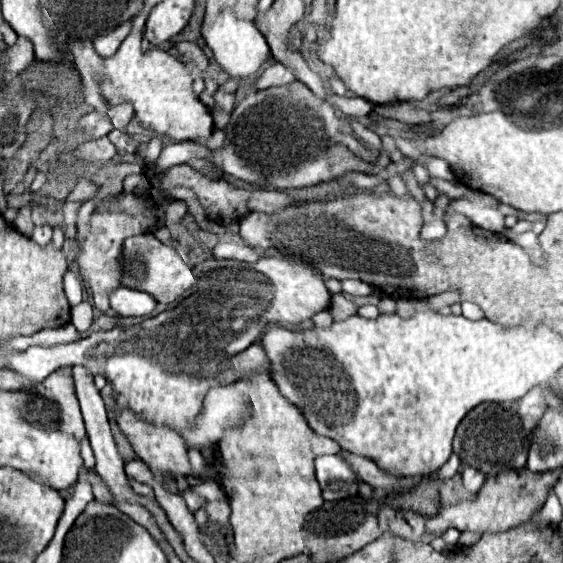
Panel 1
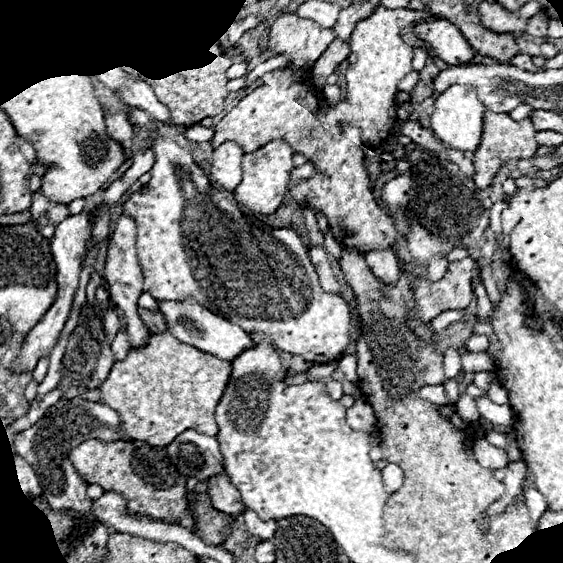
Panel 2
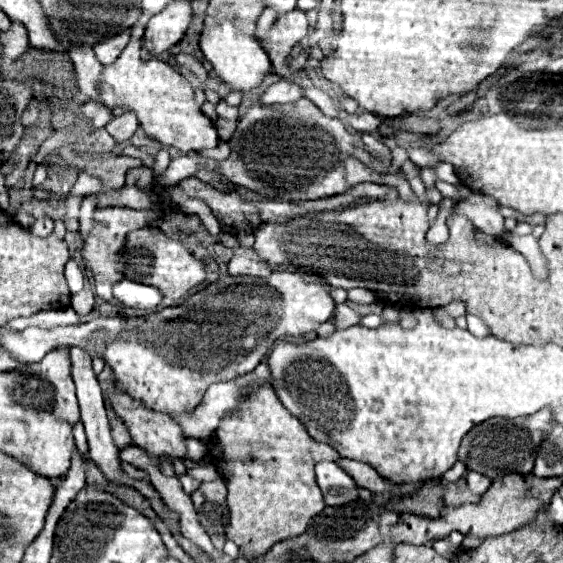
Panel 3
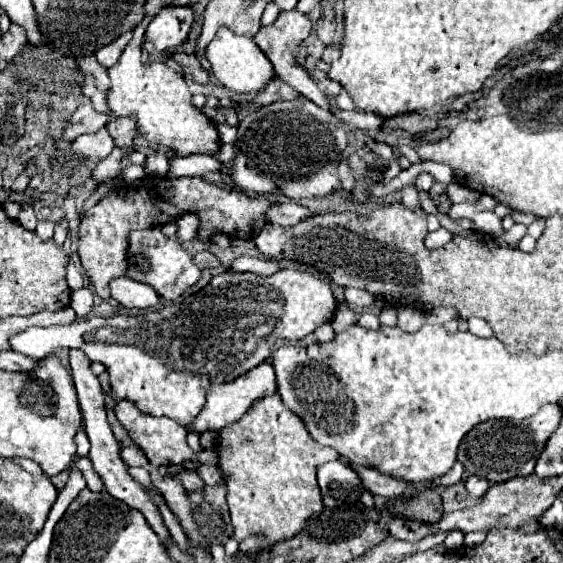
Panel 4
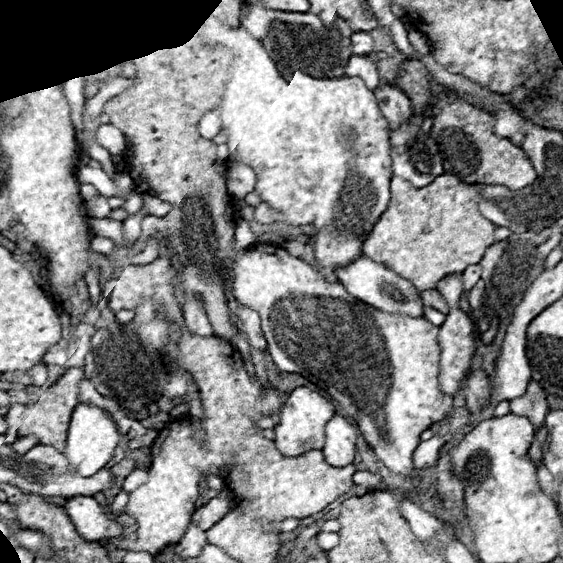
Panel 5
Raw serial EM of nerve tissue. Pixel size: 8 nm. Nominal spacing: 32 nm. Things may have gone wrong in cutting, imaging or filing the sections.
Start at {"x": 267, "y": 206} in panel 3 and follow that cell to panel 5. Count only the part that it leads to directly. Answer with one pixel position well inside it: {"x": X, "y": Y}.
{"x": 196, "y": 321}

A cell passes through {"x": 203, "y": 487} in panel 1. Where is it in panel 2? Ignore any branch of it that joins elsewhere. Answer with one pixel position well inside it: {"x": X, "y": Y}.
{"x": 121, "y": 346}

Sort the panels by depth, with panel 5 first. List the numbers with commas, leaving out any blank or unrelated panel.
5, 2, 4, 1, 3

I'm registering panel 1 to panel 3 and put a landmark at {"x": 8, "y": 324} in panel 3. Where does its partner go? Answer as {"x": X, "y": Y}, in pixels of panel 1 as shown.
{"x": 10, "y": 344}

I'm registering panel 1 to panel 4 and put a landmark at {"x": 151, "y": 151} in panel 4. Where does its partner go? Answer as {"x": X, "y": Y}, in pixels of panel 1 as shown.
{"x": 144, "y": 139}

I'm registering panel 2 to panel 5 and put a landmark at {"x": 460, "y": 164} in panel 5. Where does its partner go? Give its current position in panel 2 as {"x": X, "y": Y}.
{"x": 150, "y": 456}

